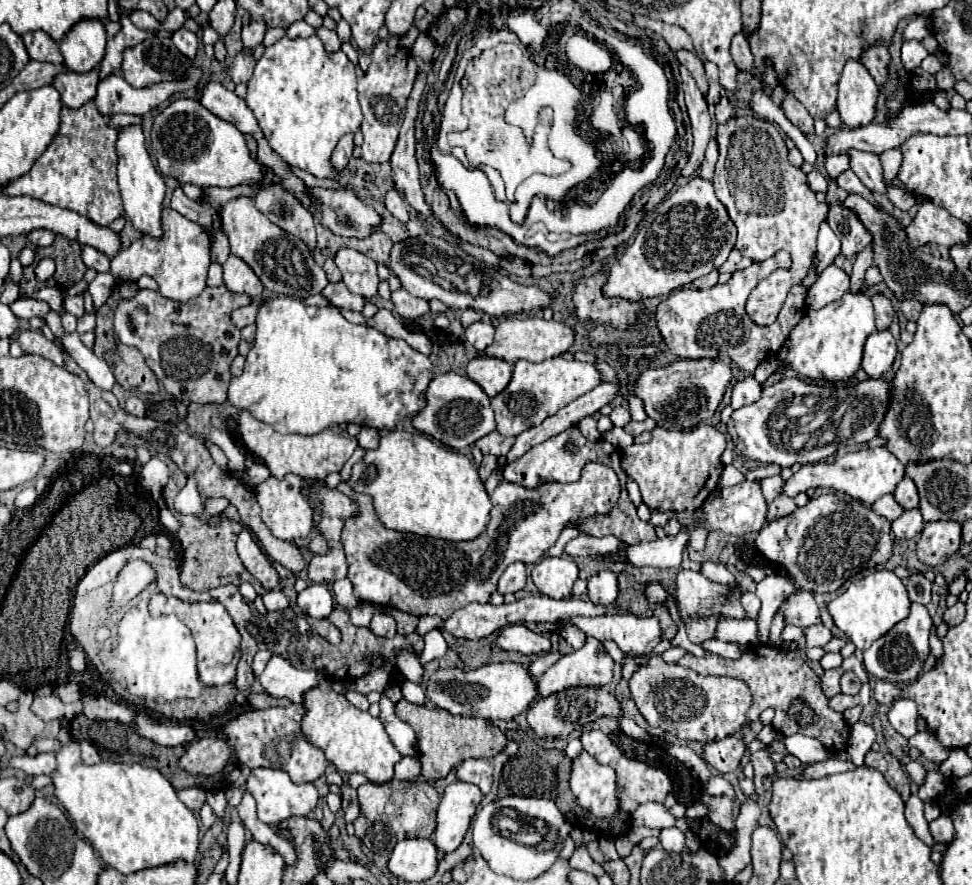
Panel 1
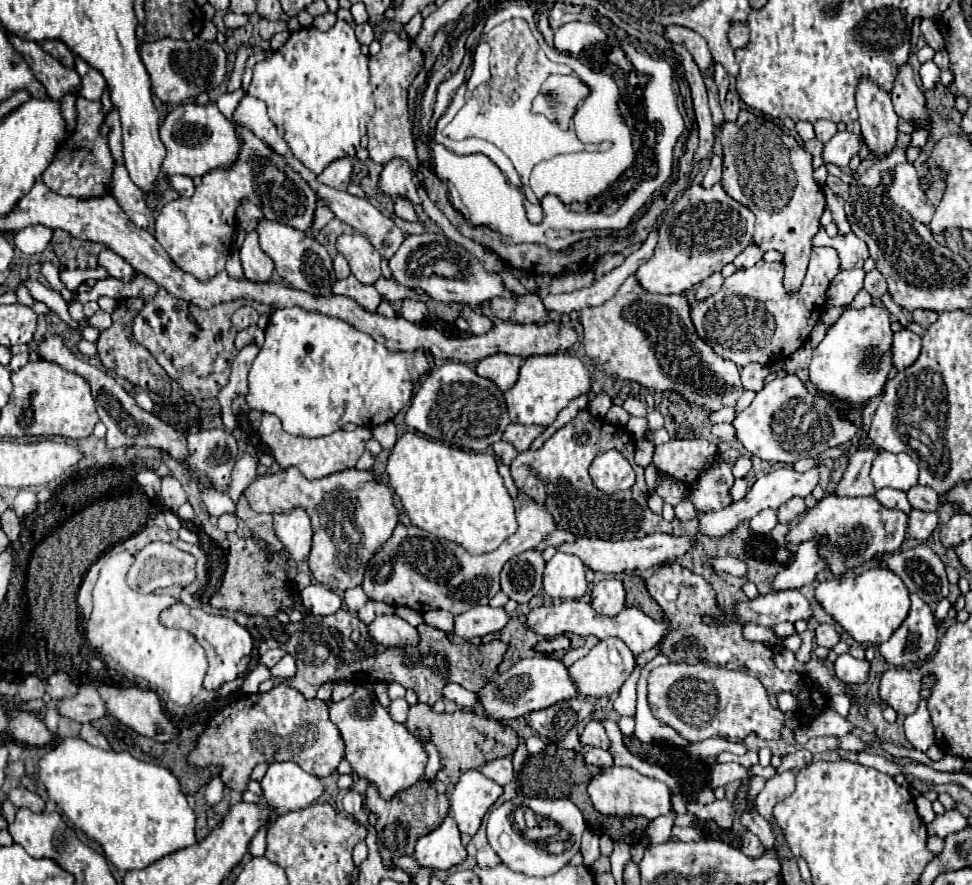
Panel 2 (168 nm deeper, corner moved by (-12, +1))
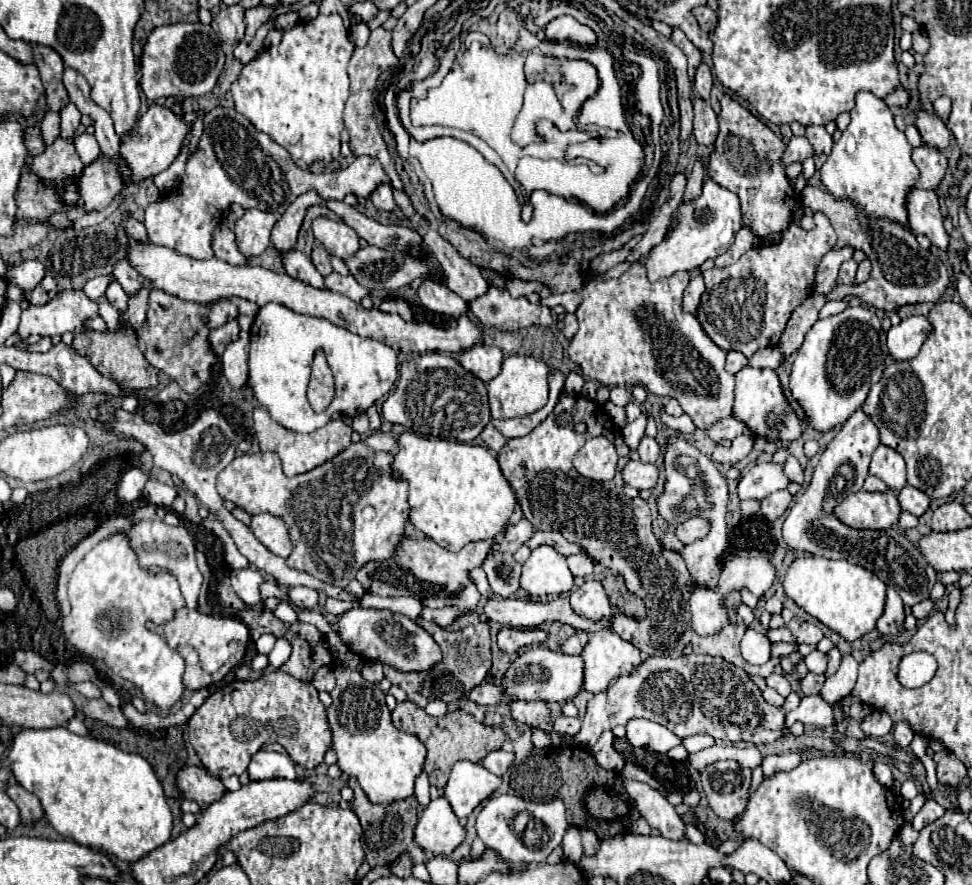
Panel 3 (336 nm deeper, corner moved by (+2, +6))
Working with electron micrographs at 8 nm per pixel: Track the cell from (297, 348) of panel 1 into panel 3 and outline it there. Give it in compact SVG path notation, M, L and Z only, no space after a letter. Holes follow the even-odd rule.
M281 304L263 306L253 320L251 346L249 346L249 386L253 388L253 394L259 400L259 404L269 410L271 418L293 432L313 432L313 430L325 426L333 414L355 416L355 414L365 412L371 404L375 404L375 400L379 400L391 392L391 388L395 386L395 380L397 380L397 352L379 340L353 334L341 326L331 324L325 318L297 314ZM317 350L325 352L327 364L333 370L333 376L337 378L335 398L321 414L317 414L309 406L307 396L305 396L309 374L311 374L311 364L313 364Z

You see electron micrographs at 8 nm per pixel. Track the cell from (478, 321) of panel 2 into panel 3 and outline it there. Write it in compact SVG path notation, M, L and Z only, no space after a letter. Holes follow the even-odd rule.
M425 280L419 286L417 298L425 308L429 308L437 314L445 314L445 316L453 316L453 318L467 314L467 302L461 296L457 296L455 292L451 292L445 284L439 284L433 280Z

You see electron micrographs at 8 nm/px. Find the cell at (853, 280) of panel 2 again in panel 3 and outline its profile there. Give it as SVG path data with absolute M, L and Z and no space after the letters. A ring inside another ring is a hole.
M855 260L843 262L841 264L841 270L839 270L837 282L839 284L855 284L855 272L857 272L857 262Z

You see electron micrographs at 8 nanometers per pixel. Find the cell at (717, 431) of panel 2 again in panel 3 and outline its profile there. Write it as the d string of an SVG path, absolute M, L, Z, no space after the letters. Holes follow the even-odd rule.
M723 418L723 420L719 420L717 424L713 424L707 430L707 436L713 438L715 442L719 442L719 440L725 440L725 438L733 440L733 438L737 438L743 432L745 432L745 424L741 424L735 418Z

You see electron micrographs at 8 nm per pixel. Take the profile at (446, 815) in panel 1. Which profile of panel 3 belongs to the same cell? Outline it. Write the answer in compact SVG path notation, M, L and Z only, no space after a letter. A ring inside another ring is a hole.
M461 760L453 766L453 772L445 786L445 798L451 802L457 818L467 818L499 786L501 776L491 774L481 764Z

